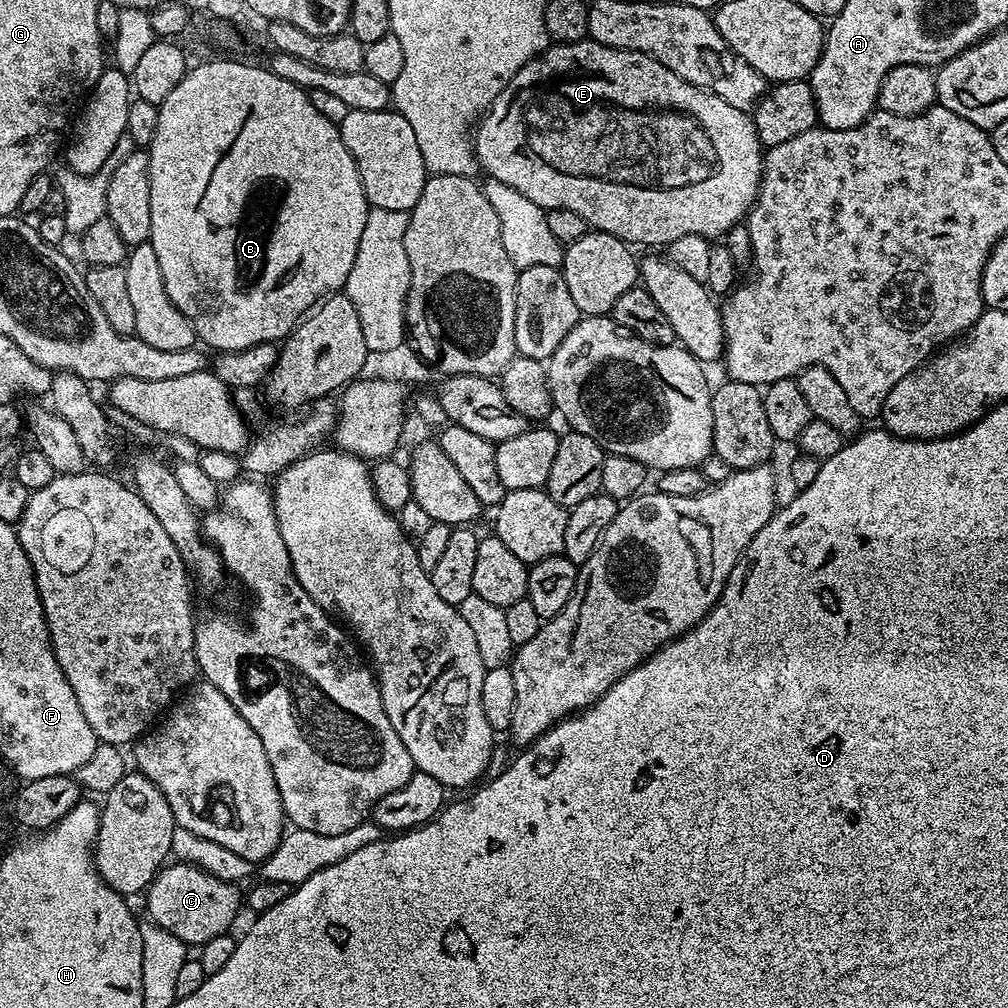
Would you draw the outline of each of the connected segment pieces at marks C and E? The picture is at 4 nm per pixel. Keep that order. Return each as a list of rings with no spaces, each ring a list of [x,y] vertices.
[[[172,862],[160,869],[146,889],[148,912],[152,915],[149,917],[159,928],[170,930],[183,944],[199,946],[231,929],[228,927],[235,922],[240,908],[242,912],[242,892],[238,889],[235,883],[219,880],[194,864]]]
[[[591,38],[579,40],[577,44],[553,43],[543,54],[522,66],[522,70],[518,70],[514,78],[510,78],[506,90],[502,90],[500,97],[490,105],[475,125],[474,147],[479,167],[483,171],[485,168],[489,177],[512,186],[542,209],[574,210],[574,214],[578,214],[588,223],[589,229],[617,236],[619,240],[632,246],[667,246],[674,242],[674,238],[682,238],[682,234],[723,237],[747,217],[753,202],[756,201],[756,195],[760,193],[760,177],[764,175],[762,143],[756,133],[753,117],[748,112],[730,106],[730,102],[718,98],[712,92],[705,92],[703,88],[687,84],[685,80],[678,78],[678,74],[674,74],[674,70],[662,66],[662,62],[646,54],[625,48],[611,48]]]

